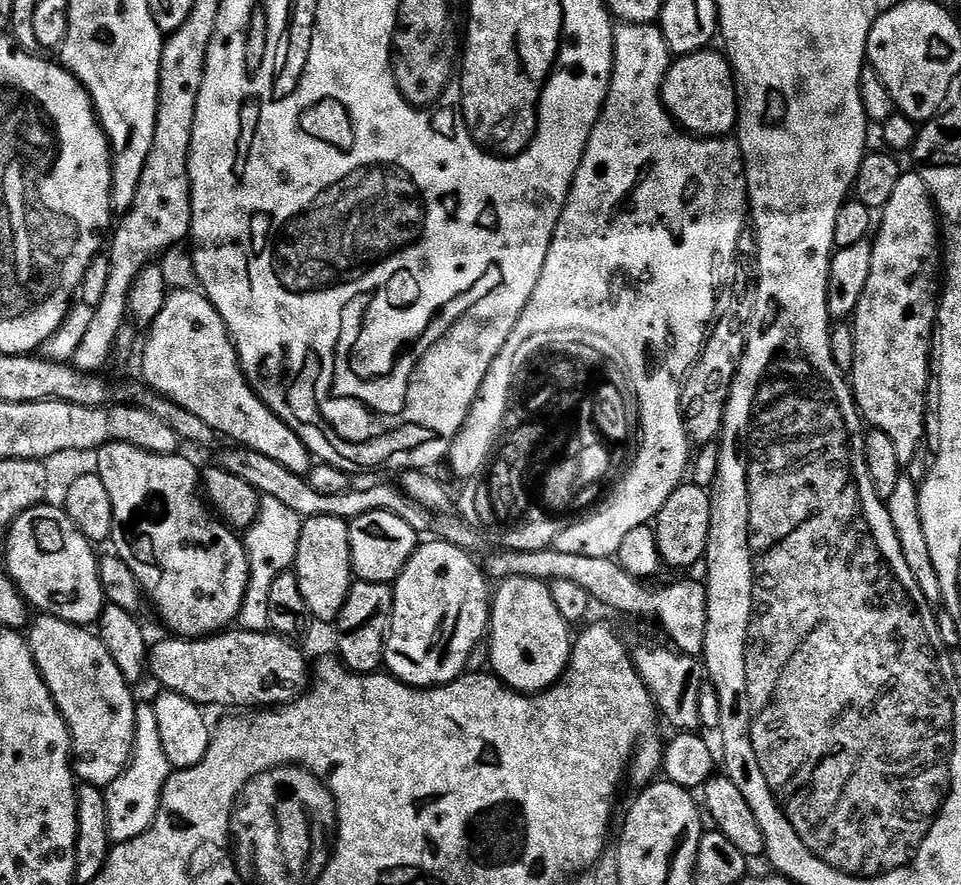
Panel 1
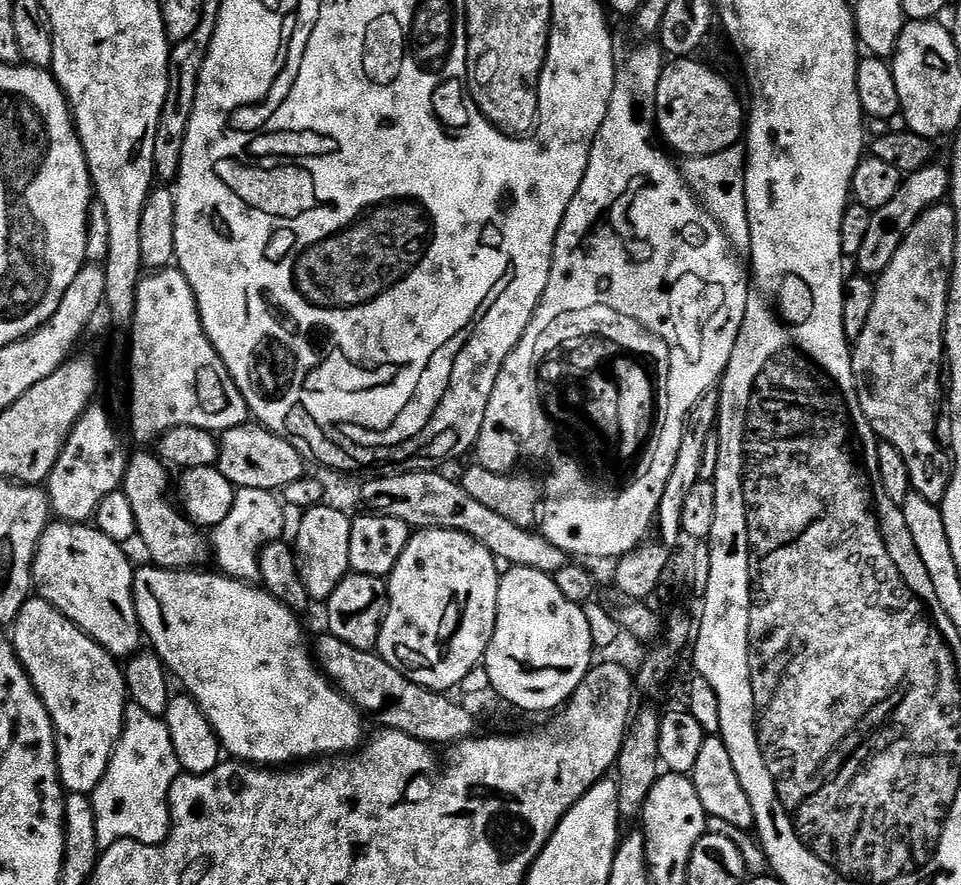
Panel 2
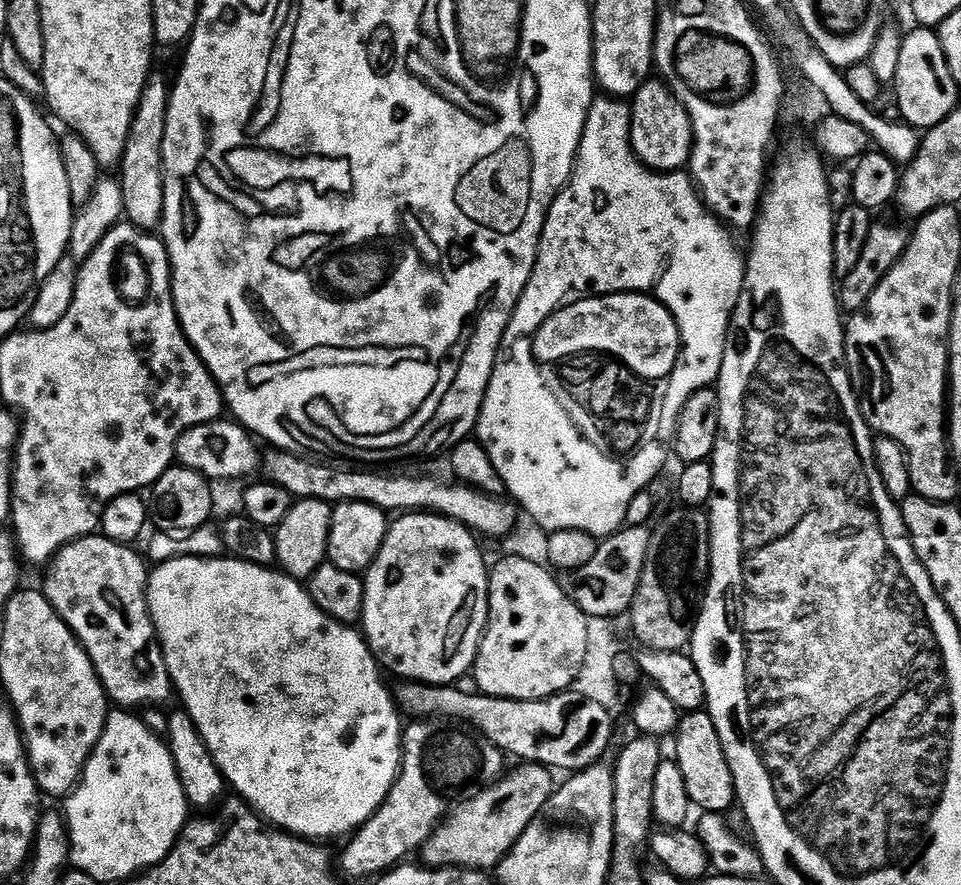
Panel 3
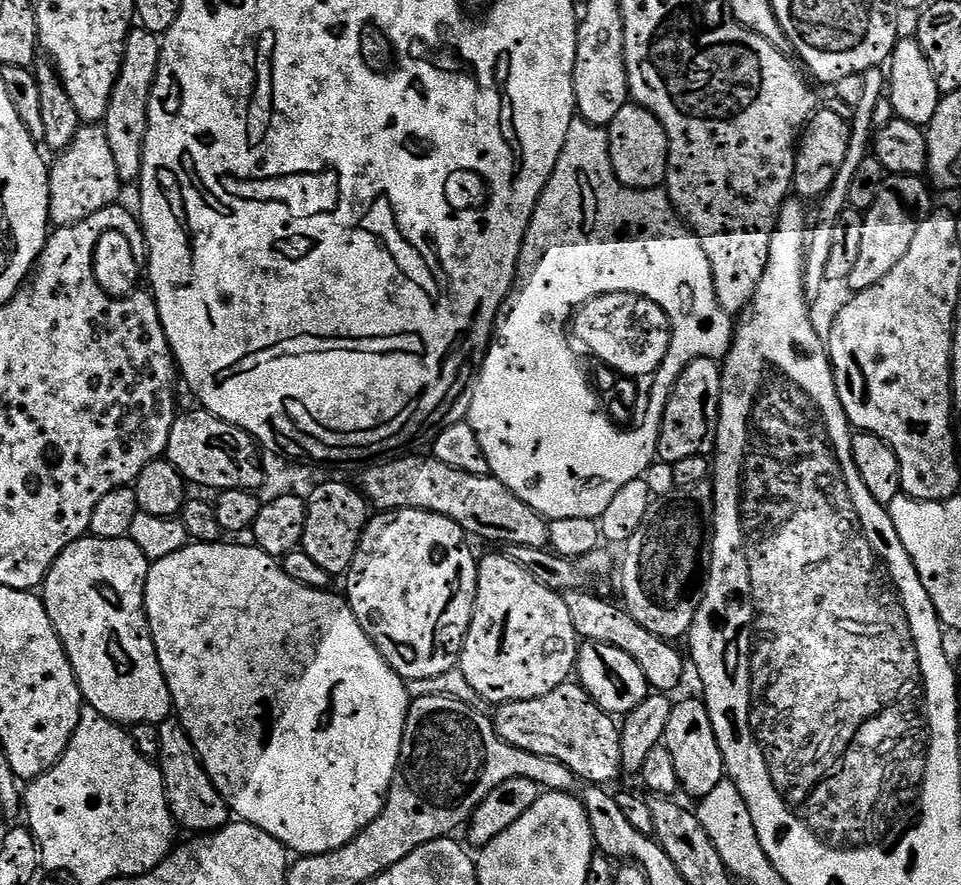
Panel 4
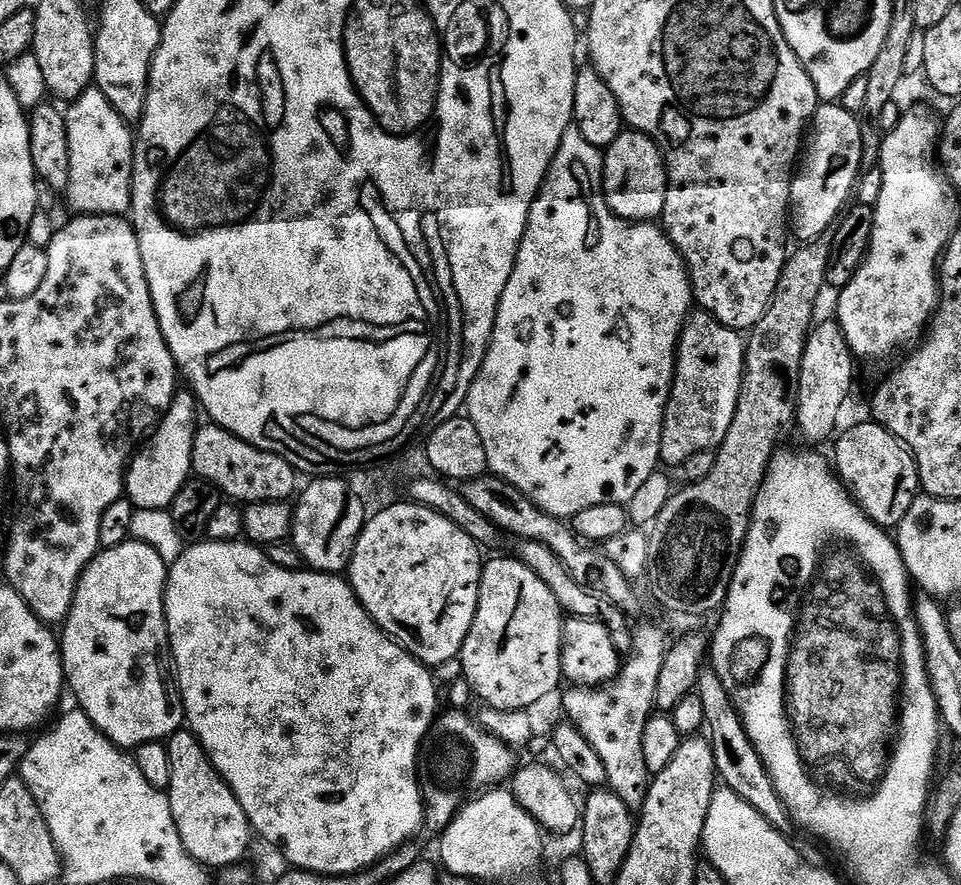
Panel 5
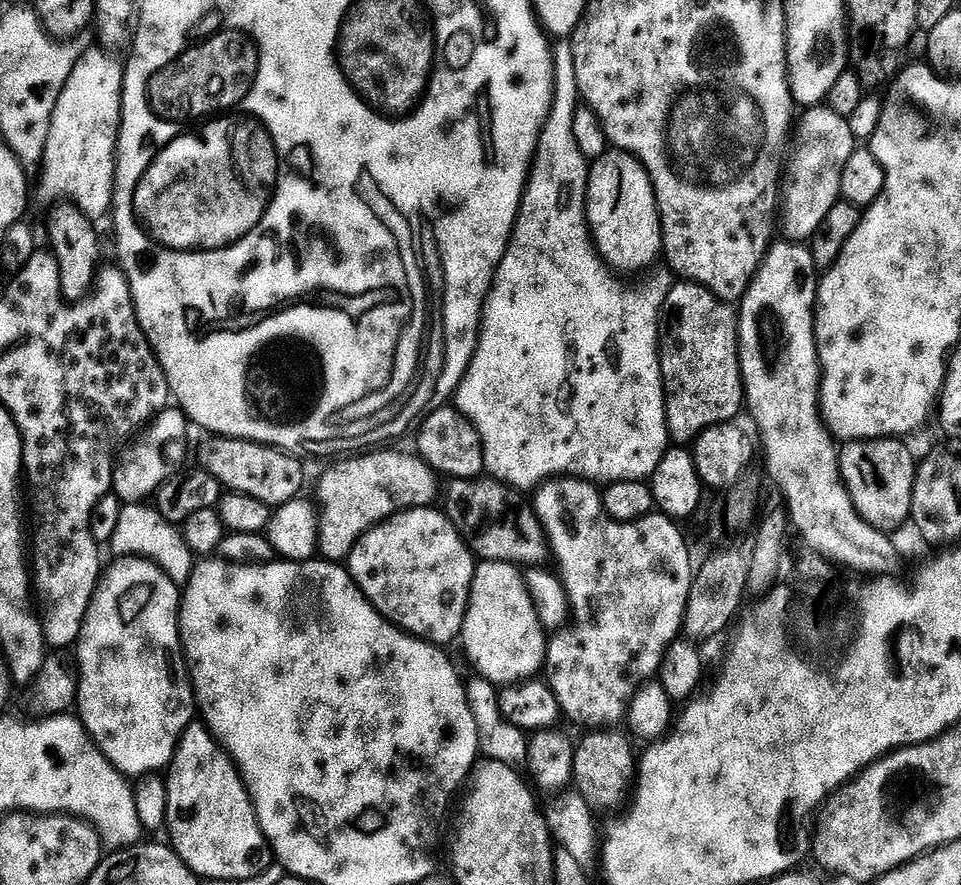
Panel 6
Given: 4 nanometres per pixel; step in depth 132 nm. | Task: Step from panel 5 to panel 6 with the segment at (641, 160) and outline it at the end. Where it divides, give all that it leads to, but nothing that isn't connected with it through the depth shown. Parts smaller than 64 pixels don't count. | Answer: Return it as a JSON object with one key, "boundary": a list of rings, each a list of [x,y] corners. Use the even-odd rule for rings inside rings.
{"boundary":[[[609,150],[591,165],[588,174],[588,223],[596,251],[621,273],[646,268],[656,259],[661,259],[664,234],[660,231],[656,191],[644,165],[631,152]]]}

